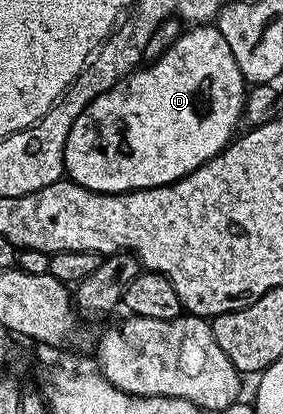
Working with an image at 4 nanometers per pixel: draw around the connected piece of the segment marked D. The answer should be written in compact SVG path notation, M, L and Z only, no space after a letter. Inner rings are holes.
M192 26L184 30L169 49L165 49L162 59L132 71L127 78L113 85L113 89L101 93L101 97L97 97L93 105L87 106L85 113L73 121L73 129L69 129L63 150L66 178L90 191L110 195L176 183L222 153L231 142L236 134L235 126L243 119L248 90L241 69L237 69L237 61L233 61L233 53L225 37L221 37L218 26Z

